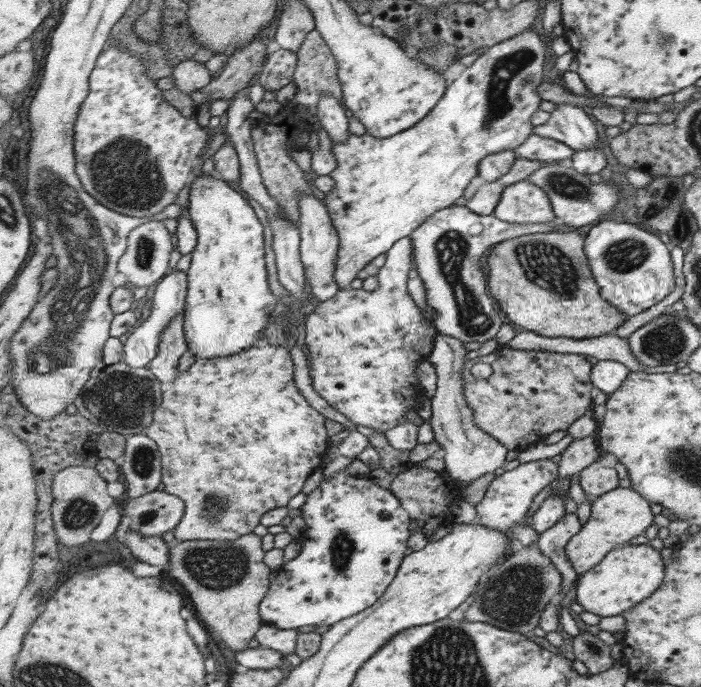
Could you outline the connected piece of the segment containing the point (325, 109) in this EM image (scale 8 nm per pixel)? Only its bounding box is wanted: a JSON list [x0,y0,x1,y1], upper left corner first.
[316,95,351,143]

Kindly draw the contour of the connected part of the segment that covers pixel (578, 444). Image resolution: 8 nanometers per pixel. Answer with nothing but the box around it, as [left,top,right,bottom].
[559,435,599,479]

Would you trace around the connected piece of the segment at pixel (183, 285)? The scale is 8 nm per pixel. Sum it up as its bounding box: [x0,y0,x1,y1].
[124,270,188,368]

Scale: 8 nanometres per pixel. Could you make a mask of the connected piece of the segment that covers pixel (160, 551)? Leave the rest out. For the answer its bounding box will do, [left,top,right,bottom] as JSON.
[126,529,171,565]

